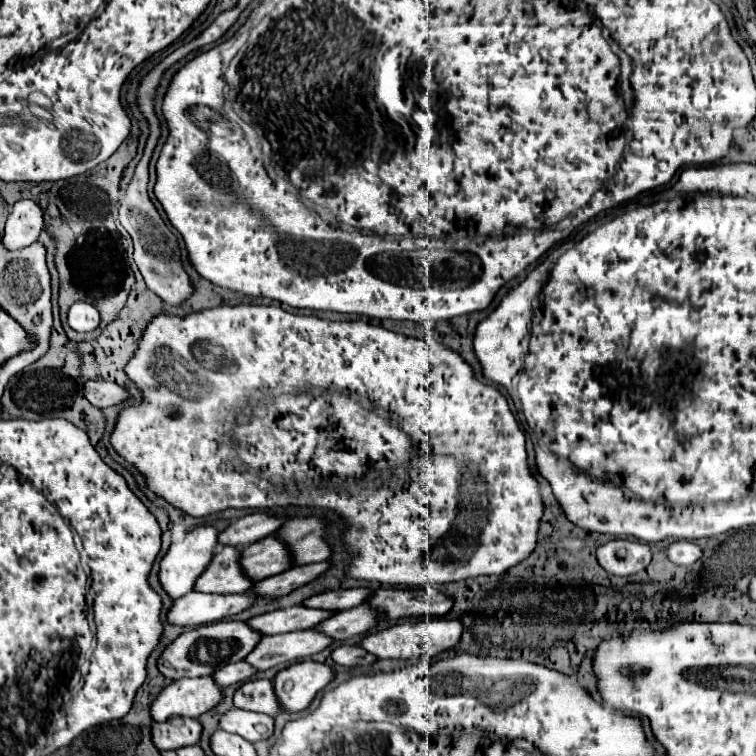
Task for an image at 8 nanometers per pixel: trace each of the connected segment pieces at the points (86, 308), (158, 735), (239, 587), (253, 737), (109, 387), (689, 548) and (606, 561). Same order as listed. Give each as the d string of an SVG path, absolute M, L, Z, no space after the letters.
M76 301L68 311L68 325L74 331L94 331L100 323L100 315L94 305L86 301Z
M170 717L164 723L152 723L152 743L160 751L196 745L200 739L200 723L188 717Z
M224 547L218 551L206 571L196 579L194 591L200 593L218 593L218 595L234 595L246 593L254 581L240 571L240 551L236 547Z
M234 707L220 717L218 727L228 733L236 733L236 735L244 737L246 741L254 743L254 741L268 739L272 735L274 719L264 713L252 713L252 711L244 711L244 709Z
M86 379L84 381L84 397L98 409L116 405L120 401L124 401L128 397L128 393L110 381L102 381L102 379Z
M674 541L666 547L666 555L674 565L692 565L702 557L702 549L692 541Z
M612 539L598 547L596 555L610 575L634 575L646 569L652 559L650 545L632 539Z

